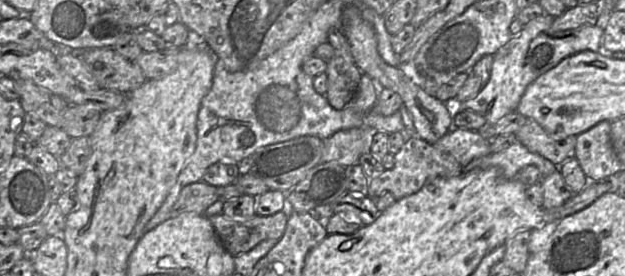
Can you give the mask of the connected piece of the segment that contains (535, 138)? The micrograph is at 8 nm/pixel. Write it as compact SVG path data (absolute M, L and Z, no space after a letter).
M529 118L515 136L529 151L543 156L558 167L568 158L575 157L576 136L557 137Z

